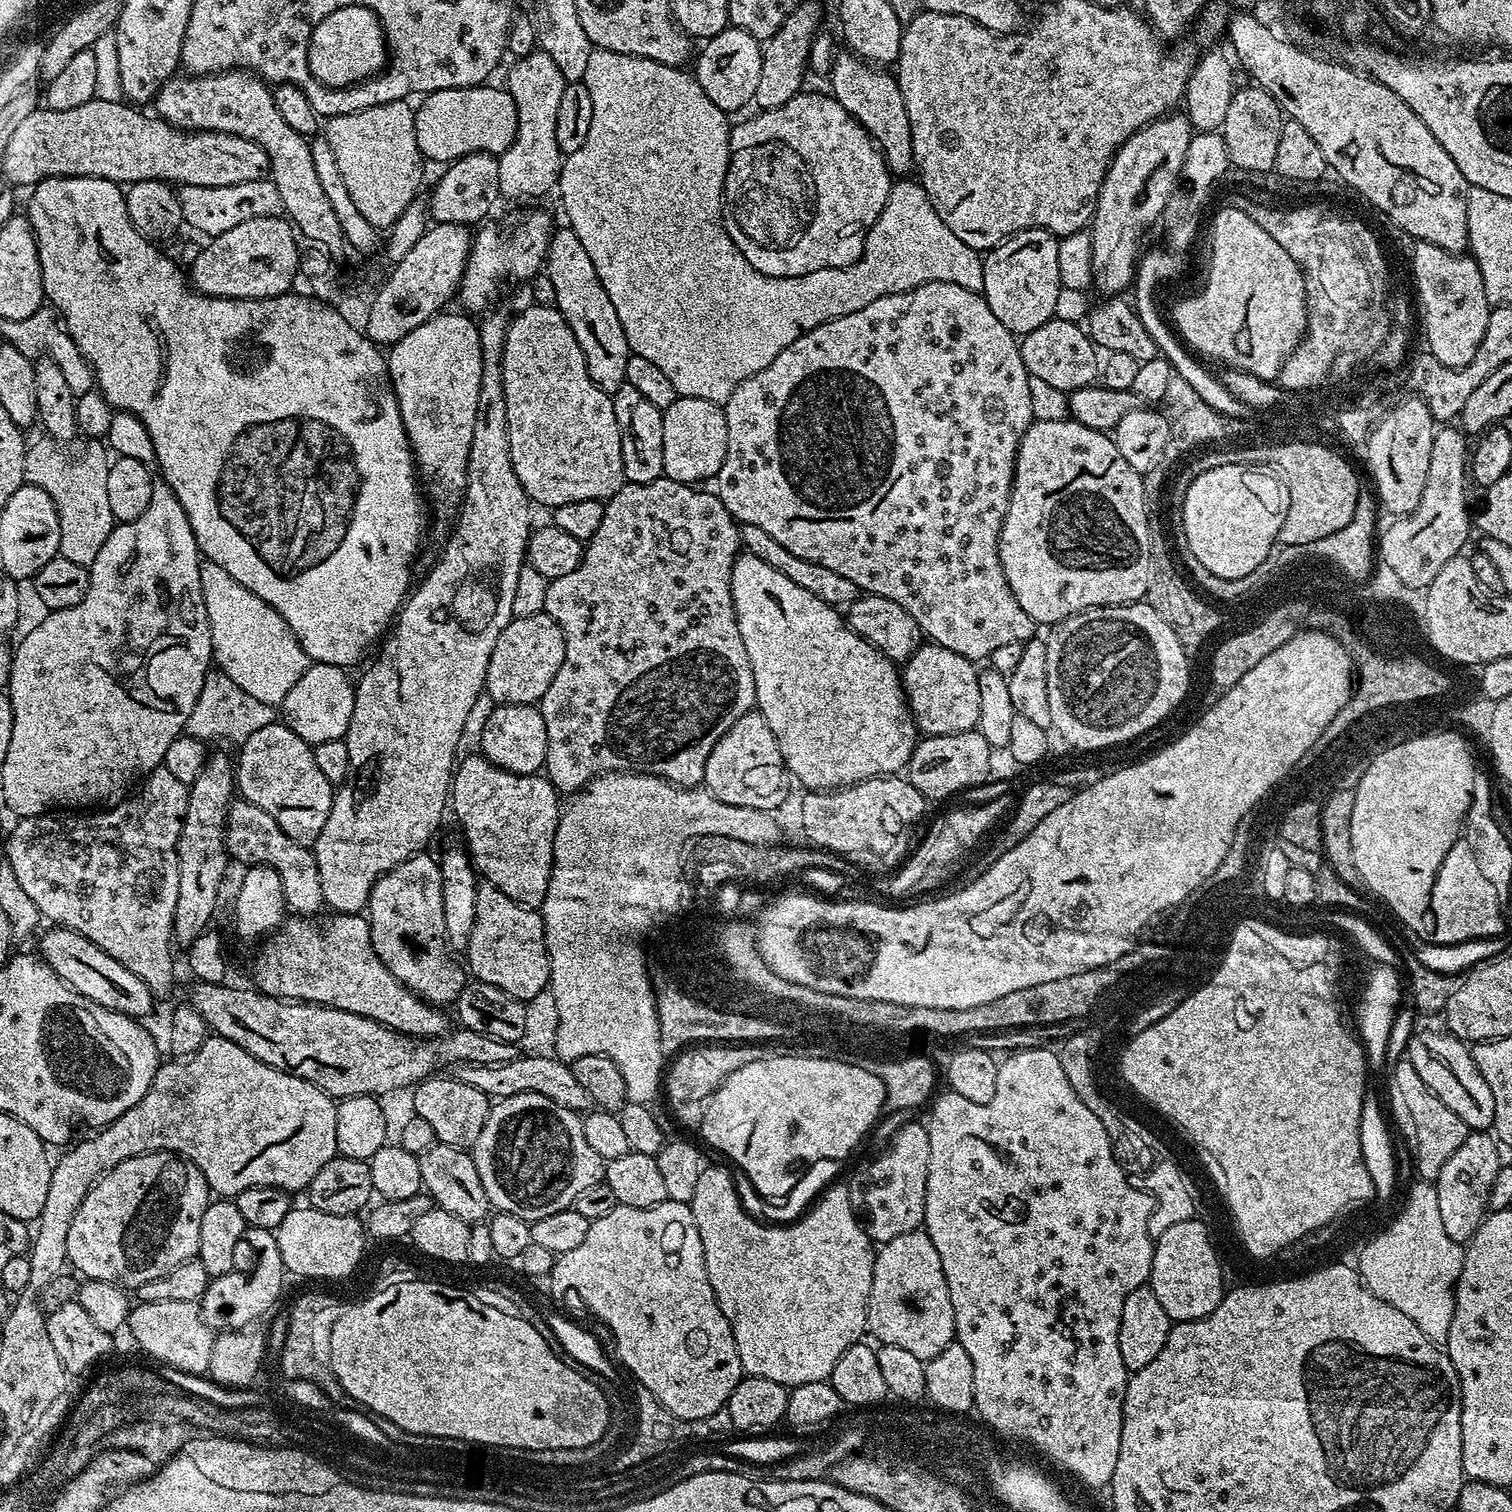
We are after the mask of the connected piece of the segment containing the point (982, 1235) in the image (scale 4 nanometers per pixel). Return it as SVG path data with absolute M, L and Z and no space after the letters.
M1051 1047L1047 1048L1021 1048L1003 1057L1000 1073L998 1074L998 1094L994 1094L994 1102L979 1104L970 1102L962 1098L962 1094L951 1090L944 1090L944 1093L937 1095L931 1101L932 1113L926 1117L928 1133L930 1134L930 1166L928 1167L928 1177L926 1178L926 1210L924 1211L923 1231L927 1232L930 1242L934 1242L934 1250L938 1250L938 1258L942 1258L942 1274L946 1274L946 1286L950 1290L950 1306L954 1306L954 1326L956 1327L955 1343L970 1354L970 1362L974 1362L974 1412L980 1415L990 1427L996 1432L1001 1432L1004 1436L1009 1436L1012 1440L1021 1440L1024 1444L1029 1444L1036 1452L1041 1452L1052 1464L1057 1464L1064 1472L1069 1472L1076 1480L1081 1480L1088 1488L1107 1489L1112 1482L1114 1466L1118 1466L1118 1446L1122 1446L1122 1406L1126 1398L1126 1386L1128 1385L1129 1371L1122 1362L1122 1353L1118 1351L1118 1326L1122 1322L1122 1306L1126 1303L1126 1298L1139 1288L1145 1287L1149 1283L1152 1275L1152 1250L1154 1247L1154 1237L1150 1234L1148 1223L1152 1213L1152 1195L1143 1187L1135 1188L1131 1184L1129 1173L1120 1168L1119 1162L1112 1153L1112 1143L1106 1134L1106 1126L1078 1098L1074 1086L1070 1086L1070 1078L1066 1078L1066 1070L1062 1070L1062 1062L1059 1055Z

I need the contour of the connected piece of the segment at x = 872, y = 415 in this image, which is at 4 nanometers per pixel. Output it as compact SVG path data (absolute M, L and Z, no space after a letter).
M926 282L912 291L880 297L874 302L870 302L870 306L862 306L862 310L854 310L854 314L842 314L830 322L822 322L822 326L818 326L814 330L802 334L802 338L790 342L790 346L786 346L786 350L782 350L782 354L778 354L778 358L774 358L774 362L770 362L770 366L766 366L766 370L758 370L758 374L754 374L740 383L734 390L734 394L730 394L728 403L723 405L723 410L726 414L726 426L728 427L728 445L726 446L726 458L722 462L722 470L718 470L718 474L714 477L714 491L726 506L726 510L730 510L732 517L741 525L759 526L761 530L766 530L766 534L770 534L770 538L774 538L774 542L786 546L786 550L790 550L790 554L794 554L798 558L806 558L810 562L818 562L822 566L828 567L829 570L834 570L834 574L842 574L842 578L850 578L850 582L854 582L854 586L858 586L861 593L890 598L890 602L898 602L898 606L906 609L914 618L914 622L918 622L921 633L931 643L946 646L946 650L954 650L954 654L962 654L970 661L987 661L994 654L994 650L998 650L998 646L1006 646L1010 642L1024 644L1037 635L1038 625L1030 618L1030 614L1026 614L1026 610L1022 610L1022 606L1018 606L1018 598L1014 598L1014 590L1010 590L1010 582L1006 582L1006 574L1002 570L1002 562L1000 561L1000 535L1012 493L1012 476L1016 472L1016 452L1020 449L1020 443L1026 430L1034 422L1030 406L1030 377L1022 362L1020 340L1013 332L1006 330L1006 326L1002 326L1002 322L998 322L994 310L990 310L990 306L980 292L955 285L953 282Z

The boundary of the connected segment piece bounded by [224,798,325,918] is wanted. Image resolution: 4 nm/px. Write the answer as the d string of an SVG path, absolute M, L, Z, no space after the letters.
M233 799L232 807L228 809L228 827L224 830L224 841L229 857L235 863L237 860L240 866L265 864L267 868L274 869L278 878L282 878L282 894L289 913L300 918L312 918L319 913L316 912L319 908L325 907L315 855L305 845L291 840L280 829L278 822L274 822L274 818L266 814L266 810L258 810L258 806L254 806L249 800Z

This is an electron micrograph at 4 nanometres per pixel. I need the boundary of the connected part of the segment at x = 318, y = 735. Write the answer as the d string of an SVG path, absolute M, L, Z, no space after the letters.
M309 663L302 678L298 678L294 686L290 686L290 694L286 694L286 698L278 705L282 722L290 730L294 730L298 738L311 745L343 740L348 734L350 714L354 714L356 697L353 677L348 677L348 674L336 664Z

